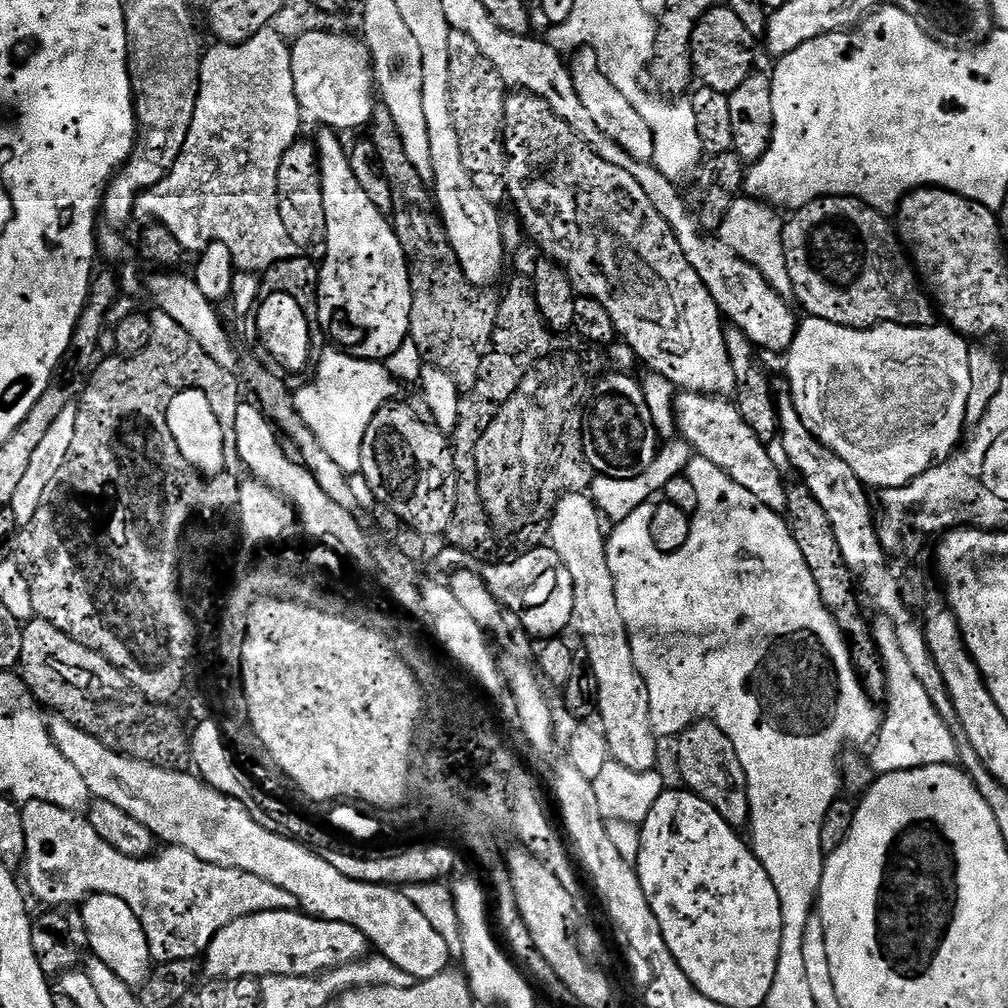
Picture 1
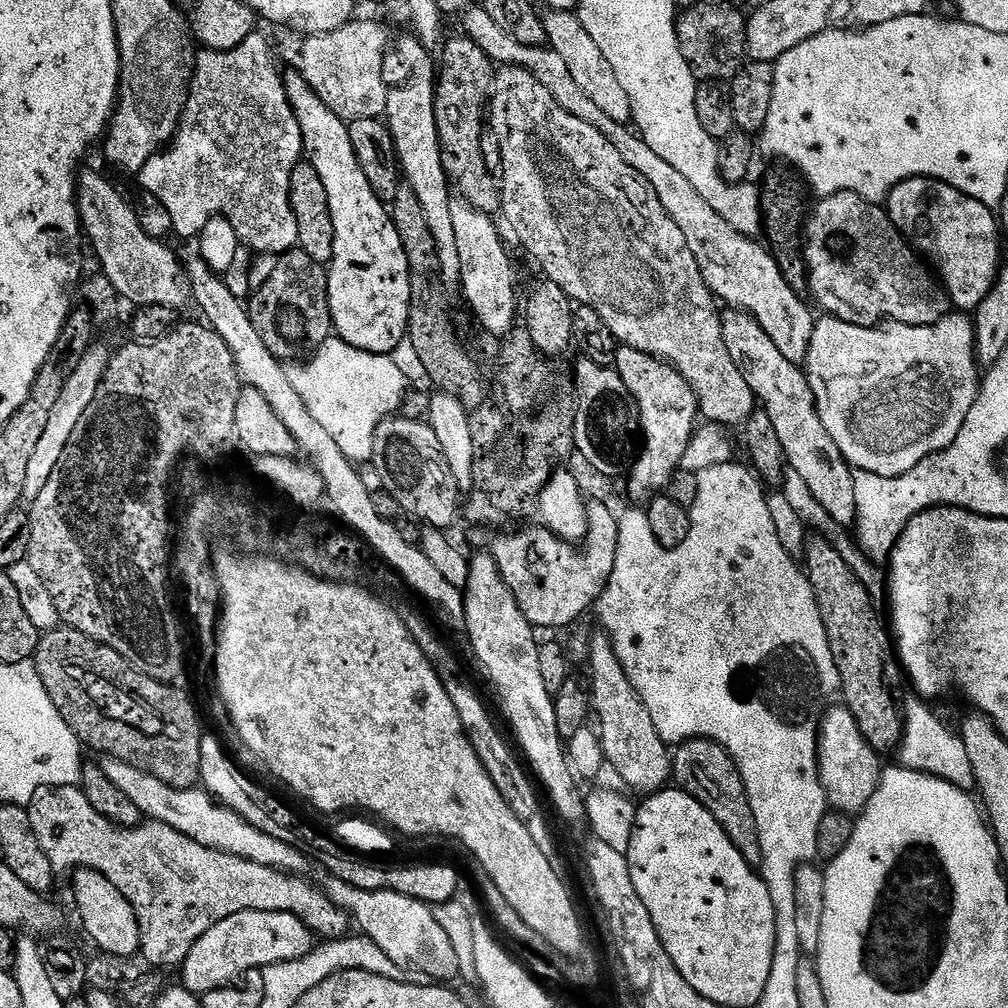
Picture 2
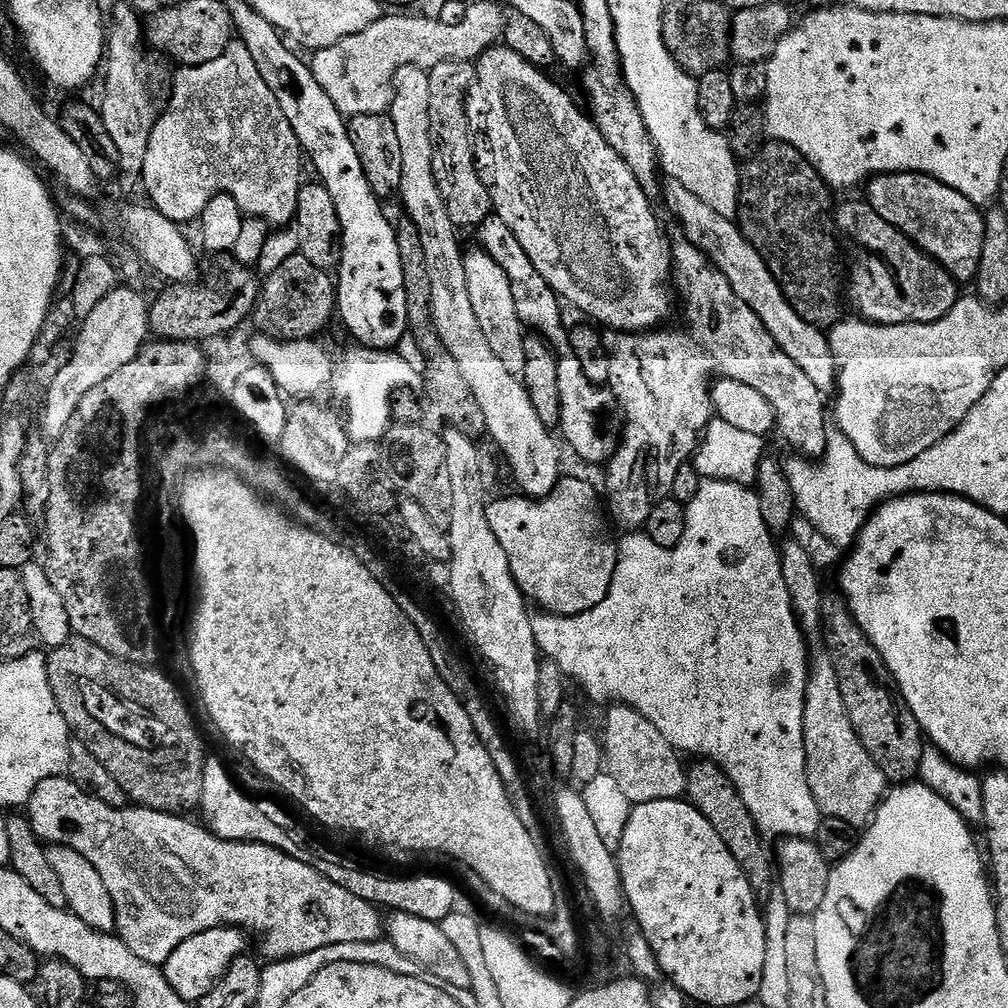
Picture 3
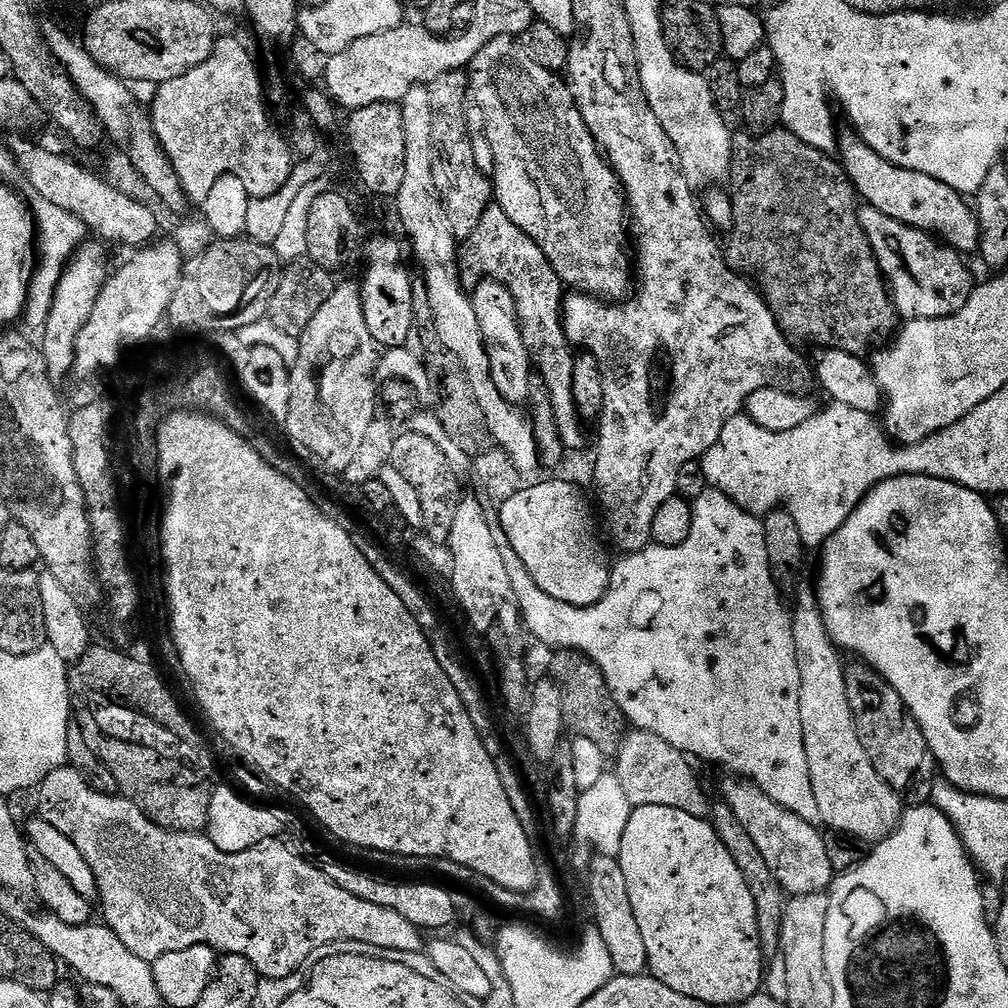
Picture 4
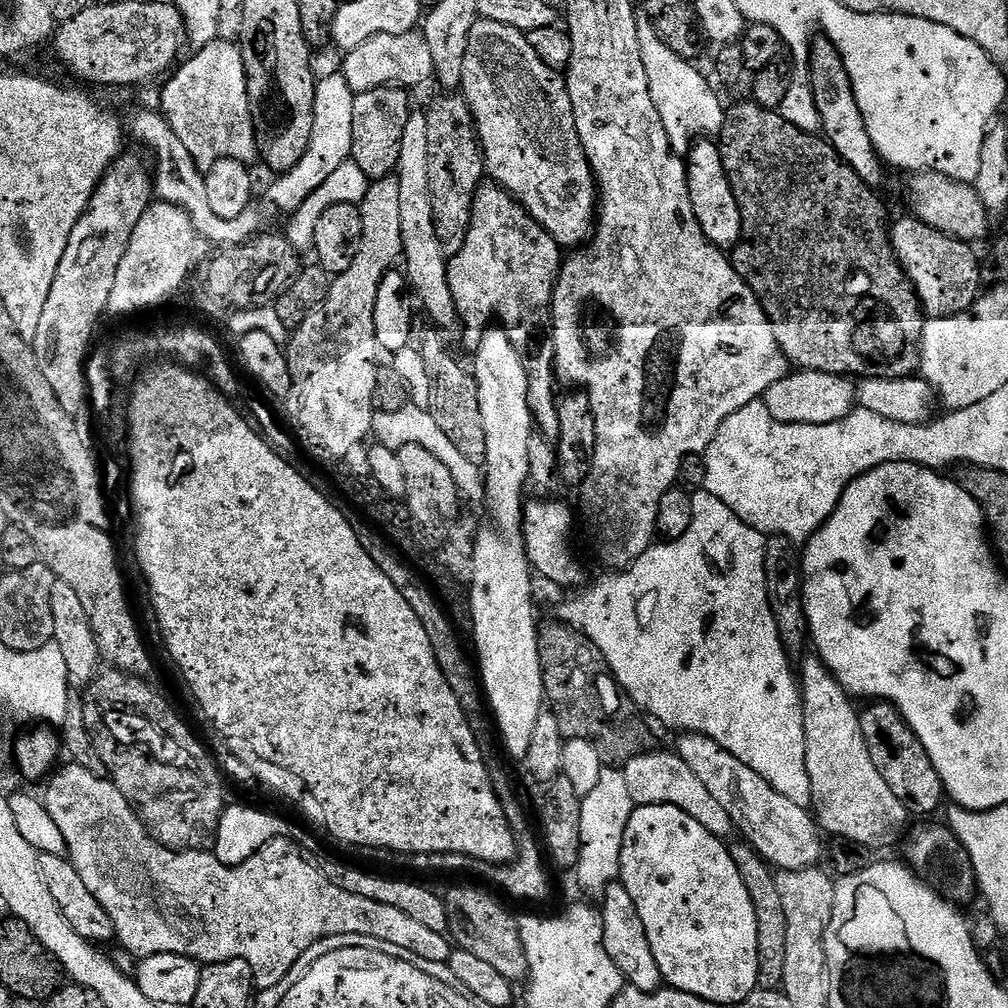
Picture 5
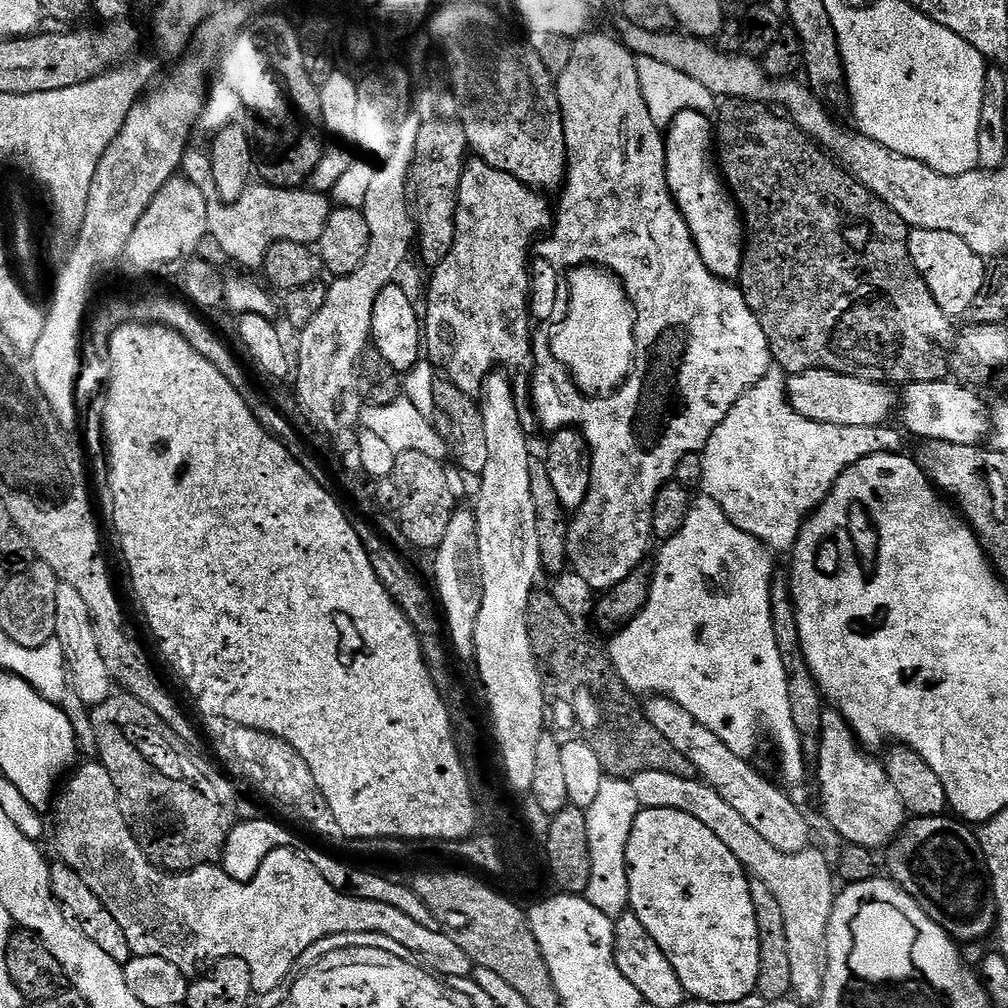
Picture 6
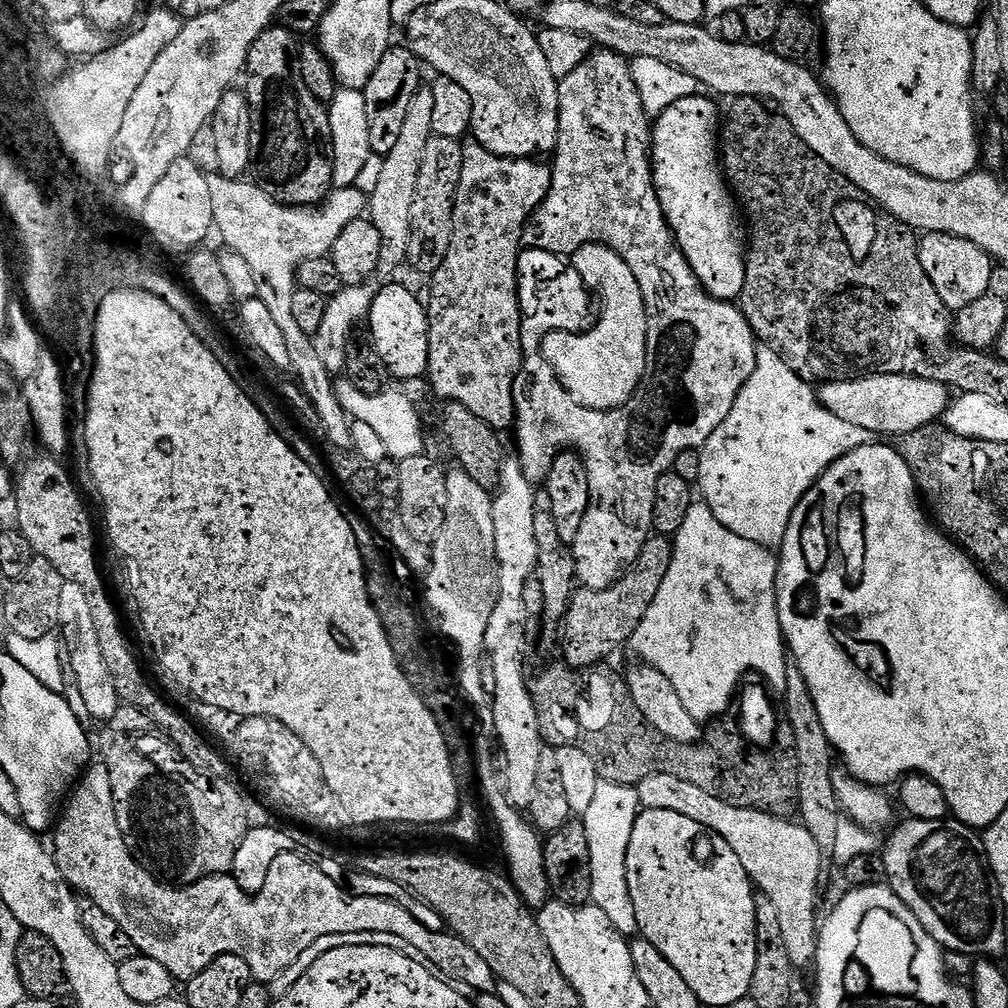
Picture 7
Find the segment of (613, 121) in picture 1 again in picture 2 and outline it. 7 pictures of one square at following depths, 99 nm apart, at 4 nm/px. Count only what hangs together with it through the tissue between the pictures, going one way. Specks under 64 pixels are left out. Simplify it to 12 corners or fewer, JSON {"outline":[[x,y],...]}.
{"outline":[[548,10],[548,44],[614,122],[630,98],[575,11]]}

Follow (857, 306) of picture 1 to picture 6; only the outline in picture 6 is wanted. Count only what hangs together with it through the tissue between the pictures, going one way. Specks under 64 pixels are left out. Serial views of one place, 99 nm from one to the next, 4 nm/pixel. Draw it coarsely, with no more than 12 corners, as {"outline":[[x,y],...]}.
{"outline":[[913,228],[910,258],[947,316],[984,291],[985,257],[958,234]]}

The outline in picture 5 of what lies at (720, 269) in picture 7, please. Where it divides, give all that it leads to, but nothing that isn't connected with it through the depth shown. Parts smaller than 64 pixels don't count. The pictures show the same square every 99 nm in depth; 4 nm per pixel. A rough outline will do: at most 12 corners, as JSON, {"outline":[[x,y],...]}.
{"outline":[[719,143],[686,153],[690,206],[702,234],[725,250],[740,240],[742,214]]}

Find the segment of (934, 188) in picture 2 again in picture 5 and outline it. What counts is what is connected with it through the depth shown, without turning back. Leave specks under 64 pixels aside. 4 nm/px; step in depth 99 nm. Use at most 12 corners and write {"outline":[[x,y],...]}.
{"outline":[[813,35],[808,85],[820,132],[870,187],[886,165],[870,142],[834,42]]}

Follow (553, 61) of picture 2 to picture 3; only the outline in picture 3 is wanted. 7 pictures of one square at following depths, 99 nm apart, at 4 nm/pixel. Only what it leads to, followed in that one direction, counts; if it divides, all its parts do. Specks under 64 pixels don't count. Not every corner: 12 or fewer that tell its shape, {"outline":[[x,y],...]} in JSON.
{"outline":[[677,180],[662,196],[683,235],[758,314],[820,392],[838,369],[827,335],[790,306],[739,223]]}

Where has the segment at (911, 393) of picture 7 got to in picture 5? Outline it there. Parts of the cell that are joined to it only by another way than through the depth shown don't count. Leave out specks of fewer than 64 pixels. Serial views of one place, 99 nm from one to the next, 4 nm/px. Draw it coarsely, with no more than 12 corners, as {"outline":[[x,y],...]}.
{"outline":[[796,370],[762,397],[778,422],[838,422],[857,407],[851,379]]}

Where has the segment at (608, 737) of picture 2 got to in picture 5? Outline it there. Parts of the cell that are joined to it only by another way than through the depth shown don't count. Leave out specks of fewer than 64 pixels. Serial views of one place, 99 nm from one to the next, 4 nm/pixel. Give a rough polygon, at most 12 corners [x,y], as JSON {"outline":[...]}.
{"outline":[[675,751],[623,765],[636,806],[678,806],[728,838],[730,815]]}

